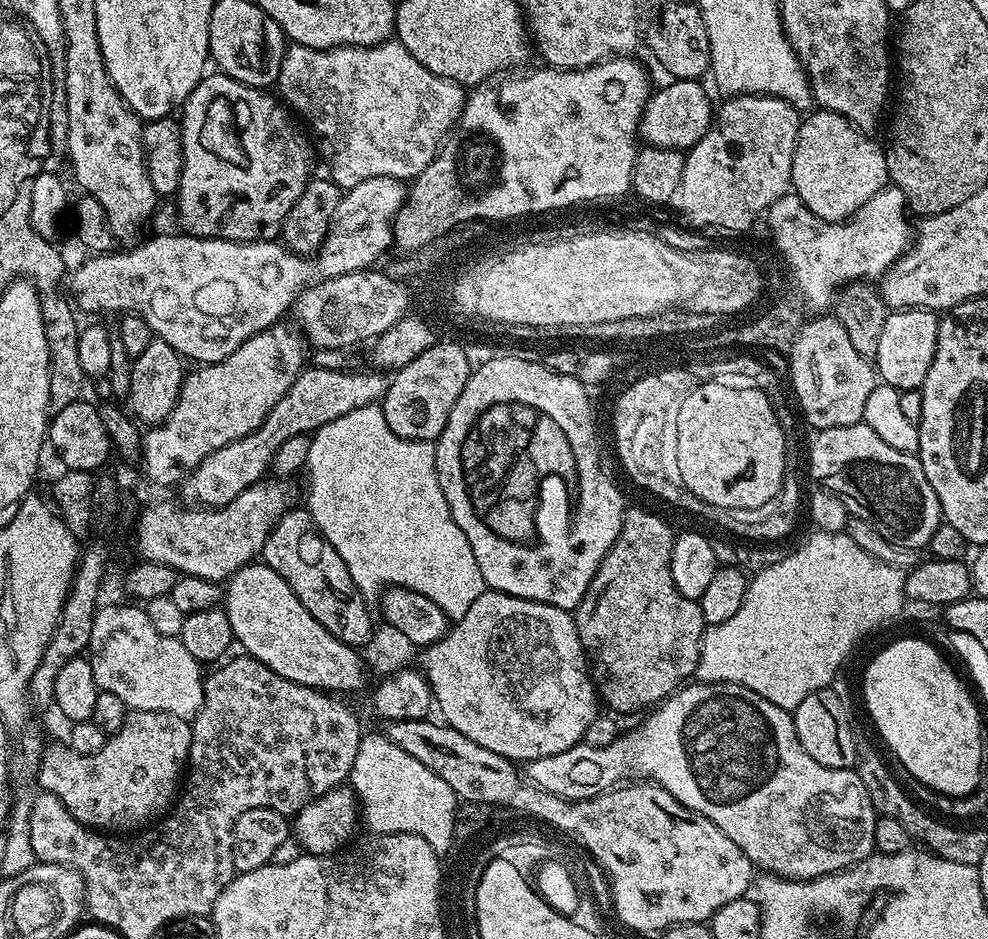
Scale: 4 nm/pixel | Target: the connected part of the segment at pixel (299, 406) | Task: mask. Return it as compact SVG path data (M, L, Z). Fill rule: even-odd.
M305 367L257 432L251 432L246 438L227 444L222 450L216 450L184 477L183 499L200 506L229 504L234 498L238 498L238 494L242 494L242 490L265 479L272 466L272 455L276 453L278 446L282 446L282 442L292 436L314 433L326 426L326 422L342 414L350 414L350 410L383 401L390 383L389 377L383 371L371 371L339 372L336 368Z

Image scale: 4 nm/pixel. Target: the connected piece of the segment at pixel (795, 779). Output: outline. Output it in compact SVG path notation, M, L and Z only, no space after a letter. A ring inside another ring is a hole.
M688 682L677 688L667 700L655 705L645 716L648 717L633 732L628 732L625 736L624 733L617 735L616 741L610 746L595 748L581 742L570 750L562 750L562 754L550 754L546 758L527 761L527 779L542 790L560 796L563 800L588 800L592 796L600 796L617 787L621 782L628 782L633 778L659 784L674 798L678 798L678 802L682 806L710 818L710 822L714 822L714 826L718 826L718 830L722 830L722 834L726 834L726 838L730 838L730 842L734 842L734 846L738 846L738 850L742 850L742 854L746 854L746 858L750 858L753 866L773 876L782 876L786 880L813 880L819 876L829 876L831 872L852 868L876 852L874 826L878 813L862 778L851 768L831 768L814 762L814 758L810 758L810 754L806 754L806 750L802 750L802 742L798 742L798 734L794 730L792 712L789 709L774 706L774 702L754 694L754 690L746 690L746 686Z

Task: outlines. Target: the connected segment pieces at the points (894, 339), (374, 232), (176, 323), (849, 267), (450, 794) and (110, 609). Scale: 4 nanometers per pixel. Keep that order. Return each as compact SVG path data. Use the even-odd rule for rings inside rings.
M902 308L889 311L886 318L886 326L882 326L882 338L878 342L878 354L874 361L874 367L879 379L883 383L894 386L901 392L915 392L924 386L924 379L930 370L930 362L934 362L936 343L938 342L938 330L940 320L937 313L930 312L926 308Z
M368 178L366 182L360 182L358 186L347 189L341 195L338 206L332 215L332 221L328 227L328 233L324 239L324 245L315 253L316 268L321 272L324 280L338 278L342 274L362 272L373 267L372 264L384 251L393 247L392 222L395 220L398 210L406 199L405 181L394 178Z
M156 236L127 250L92 254L72 276L75 307L84 312L116 312L140 316L161 340L170 342L185 361L197 365L223 365L251 336L269 331L268 327L293 307L294 301L309 287L312 268L307 259L276 240L221 240L214 236Z
M885 186L881 192L874 194L874 198L870 198L870 202L863 204L855 216L846 220L833 222L818 218L795 194L786 194L768 207L766 221L768 220L768 228L772 231L775 251L784 248L780 257L792 260L789 266L791 277L798 278L802 291L808 292L810 306L820 308L831 305L837 291L844 285L851 284L853 280L867 281L872 278L868 276L883 276L888 267L903 252L908 251L914 240L914 228L911 223L908 225L907 215L909 216L909 213L906 211L902 190L894 186Z
M376 732L361 735L350 787L359 800L362 820L368 823L369 833L377 836L418 834L418 838L426 838L436 852L443 852L452 835L453 809L458 805L458 797L434 770L426 770L418 758L410 758L410 754L394 746L387 735L380 733L379 736Z
M132 602L127 603L97 607L94 630L90 630L86 653L86 659L94 670L96 687L102 692L122 698L129 710L165 712L191 722L204 705L205 673L200 661L194 658L194 654L190 654L190 650L186 650L186 646L182 646L179 638L158 634L143 607Z

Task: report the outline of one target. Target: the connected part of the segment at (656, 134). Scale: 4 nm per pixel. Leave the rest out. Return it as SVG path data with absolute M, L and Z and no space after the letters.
M673 79L672 84L651 93L640 119L639 139L654 148L674 148L687 150L693 148L710 130L714 119L714 103L708 97L700 80Z

